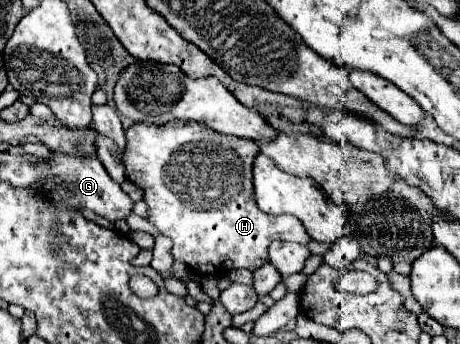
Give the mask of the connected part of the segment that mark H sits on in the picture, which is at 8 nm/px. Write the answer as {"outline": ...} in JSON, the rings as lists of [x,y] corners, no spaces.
{"outline":[[[170,121],[162,127],[134,123],[126,131],[126,177],[140,185],[146,193],[146,203],[150,207],[148,221],[158,227],[158,231],[172,239],[172,255],[176,261],[182,261],[196,275],[222,277],[230,269],[258,269],[268,261],[268,245],[274,239],[286,239],[296,243],[310,243],[310,237],[296,217],[272,217],[258,209],[254,203],[254,185],[252,185],[252,163],[258,155],[258,145],[248,139],[234,135],[222,135],[214,129],[208,129],[196,121]]]}

